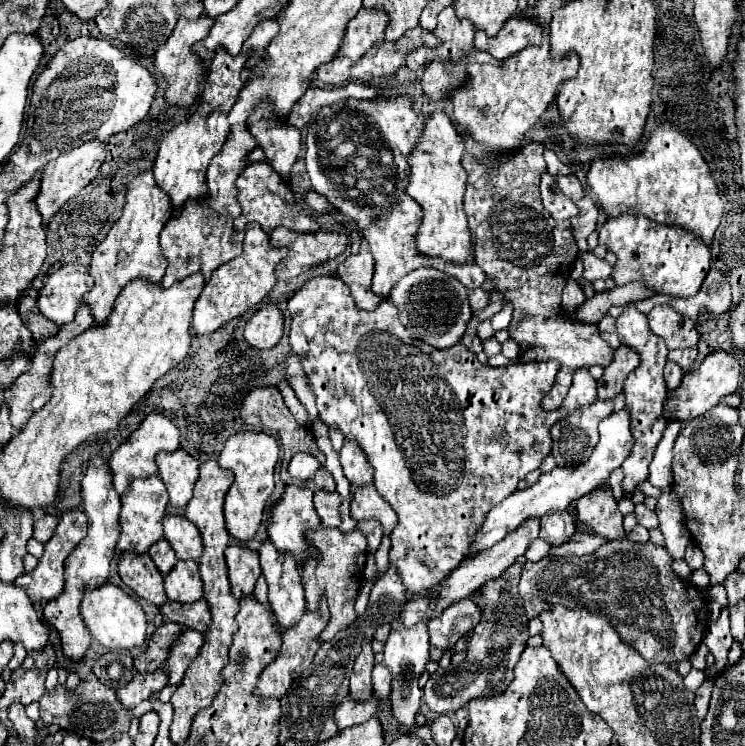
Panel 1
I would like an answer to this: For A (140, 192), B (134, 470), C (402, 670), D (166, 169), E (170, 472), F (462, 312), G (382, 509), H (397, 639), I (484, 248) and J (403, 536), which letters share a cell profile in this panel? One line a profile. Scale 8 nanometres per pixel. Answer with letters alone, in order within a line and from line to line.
A
B
C H
D
E
F
G
I
J

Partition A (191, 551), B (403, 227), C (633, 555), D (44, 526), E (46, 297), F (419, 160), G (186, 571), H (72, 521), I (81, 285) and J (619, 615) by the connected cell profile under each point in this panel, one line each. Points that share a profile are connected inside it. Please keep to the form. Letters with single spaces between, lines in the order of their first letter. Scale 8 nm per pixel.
A
B
C J
D
E I
F
G
H

